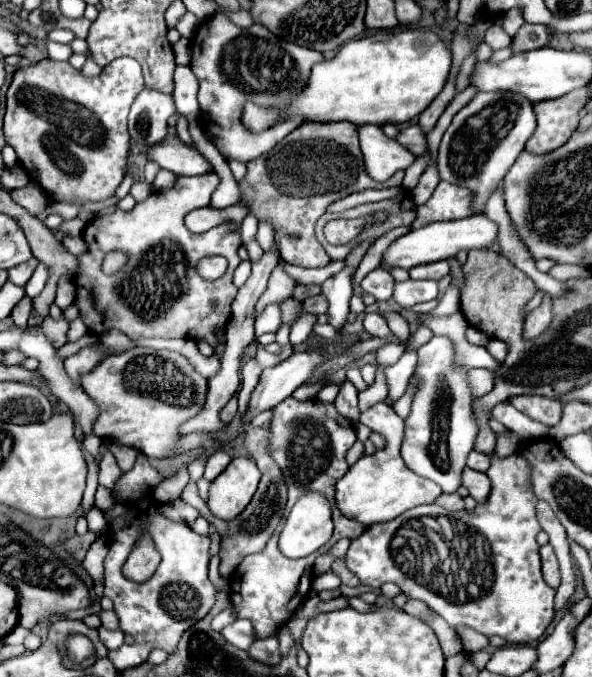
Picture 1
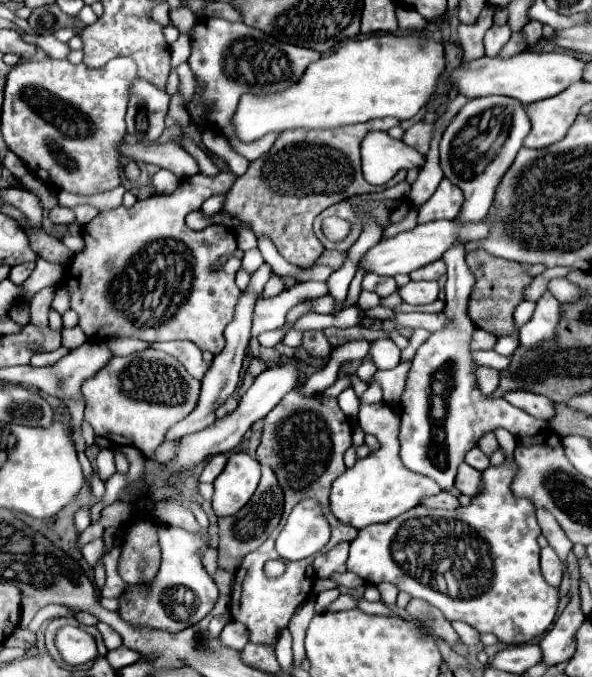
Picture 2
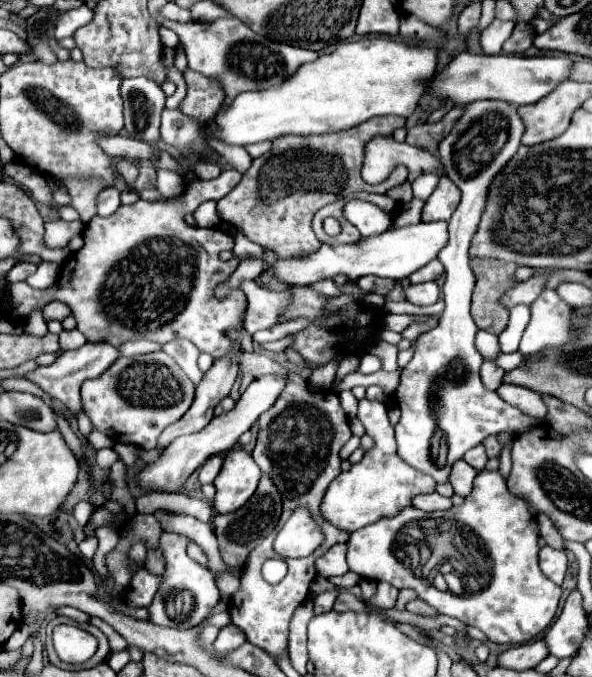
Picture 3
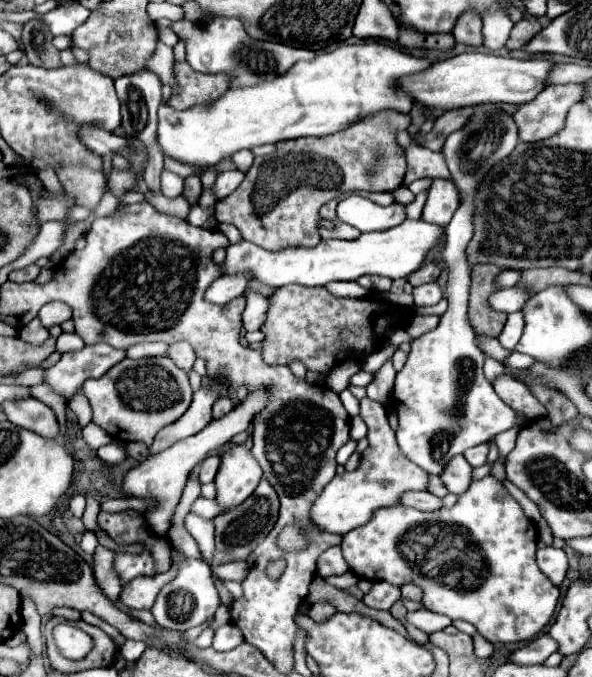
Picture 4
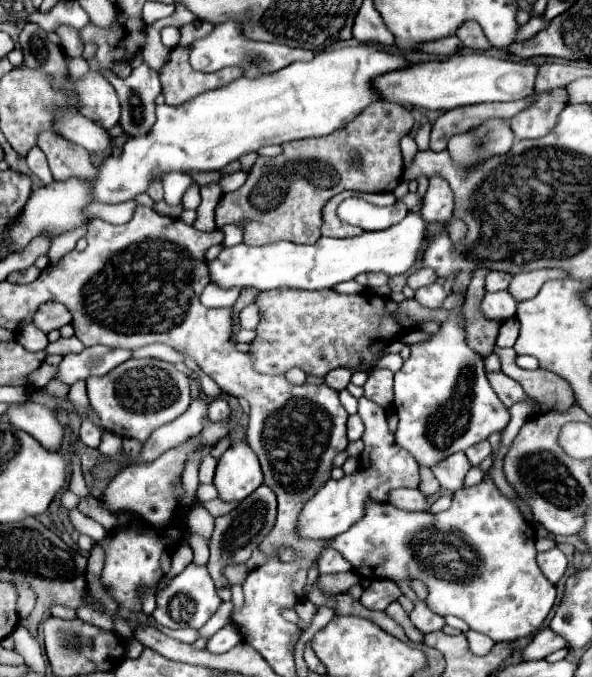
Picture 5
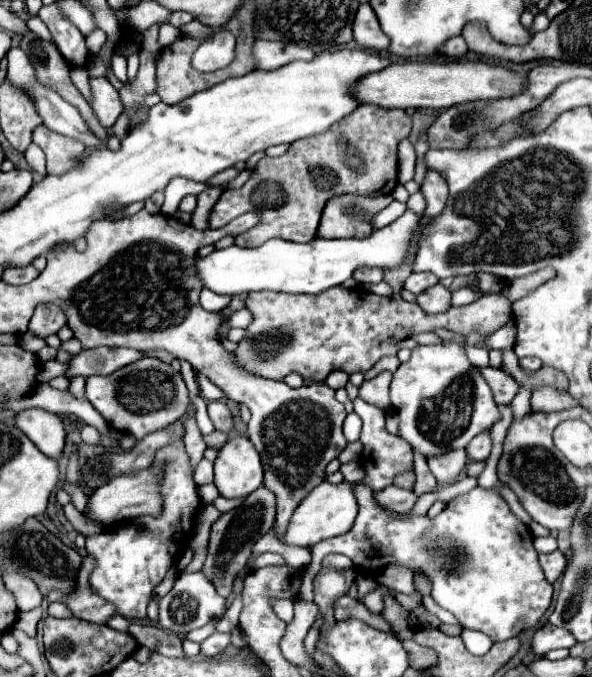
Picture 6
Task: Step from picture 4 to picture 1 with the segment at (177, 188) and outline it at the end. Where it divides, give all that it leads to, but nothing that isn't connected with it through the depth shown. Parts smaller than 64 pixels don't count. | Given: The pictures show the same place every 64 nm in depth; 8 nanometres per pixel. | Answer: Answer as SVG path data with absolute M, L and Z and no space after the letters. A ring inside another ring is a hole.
M160 170L156 174L156 180L154 180L154 188L156 190L168 190L168 188L172 188L172 184L176 184L176 176L172 172Z

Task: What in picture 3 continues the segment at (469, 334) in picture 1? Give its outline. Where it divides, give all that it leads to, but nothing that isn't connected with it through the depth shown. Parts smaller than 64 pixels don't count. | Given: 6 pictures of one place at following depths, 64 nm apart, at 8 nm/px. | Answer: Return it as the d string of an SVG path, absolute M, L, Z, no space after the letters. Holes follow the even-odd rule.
M480 330L480 332L476 334L476 348L478 348L478 352L480 352L484 358L488 358L488 360L500 356L500 344L498 344L498 336L496 336L496 334L490 334L490 332Z

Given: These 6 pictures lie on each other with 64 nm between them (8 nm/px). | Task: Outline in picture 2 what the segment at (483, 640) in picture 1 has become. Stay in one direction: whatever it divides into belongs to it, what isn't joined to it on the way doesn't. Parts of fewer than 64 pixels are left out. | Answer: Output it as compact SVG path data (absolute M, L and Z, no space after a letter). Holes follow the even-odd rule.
M452 622L454 624L454 628L456 628L456 632L458 632L458 636L460 636L460 640L464 642L464 644L478 644L478 632L476 630L472 630L468 624L464 624L464 622Z

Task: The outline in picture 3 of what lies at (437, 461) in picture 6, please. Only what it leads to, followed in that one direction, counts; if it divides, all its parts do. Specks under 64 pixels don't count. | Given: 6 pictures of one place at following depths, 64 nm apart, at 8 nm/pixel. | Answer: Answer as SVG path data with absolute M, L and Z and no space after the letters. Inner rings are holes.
M458 460L458 462L452 466L452 476L448 478L448 482L450 482L452 488L454 488L454 494L458 494L458 496L468 496L470 490L472 490L472 480L474 480L476 474L478 474L478 472L476 472L470 464L466 464L464 460Z

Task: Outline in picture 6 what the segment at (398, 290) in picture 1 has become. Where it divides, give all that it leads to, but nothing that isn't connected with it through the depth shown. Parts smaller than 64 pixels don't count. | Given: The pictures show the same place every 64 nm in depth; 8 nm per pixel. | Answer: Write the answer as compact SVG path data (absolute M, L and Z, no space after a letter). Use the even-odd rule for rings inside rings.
M436 284L418 296L418 306L426 314L442 314L450 308L450 290L442 284Z

